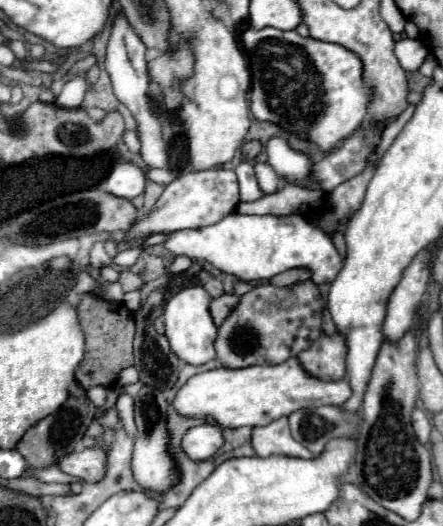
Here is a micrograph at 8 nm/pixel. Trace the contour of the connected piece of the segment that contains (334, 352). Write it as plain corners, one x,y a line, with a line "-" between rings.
321,332
319,338
307,350
303,350
297,358
309,374
317,378
339,380
347,374
345,336
341,332
335,332
335,334

